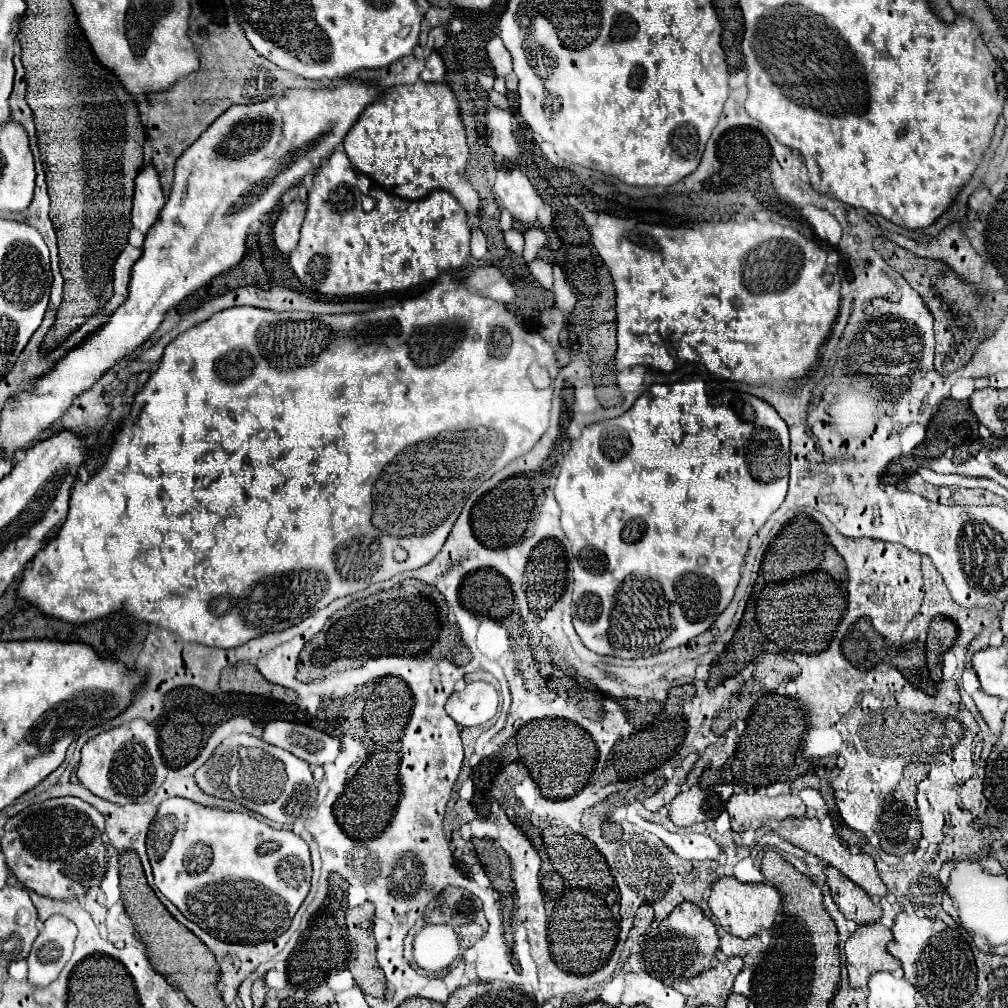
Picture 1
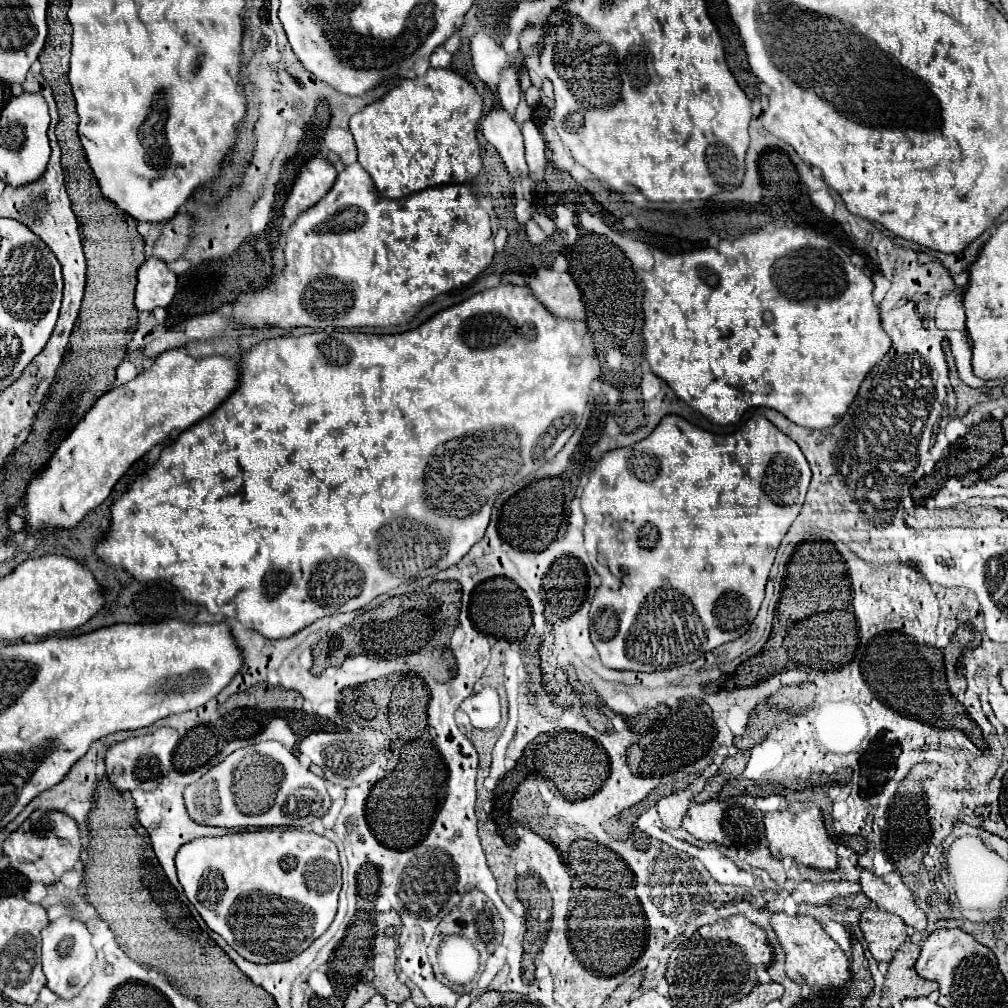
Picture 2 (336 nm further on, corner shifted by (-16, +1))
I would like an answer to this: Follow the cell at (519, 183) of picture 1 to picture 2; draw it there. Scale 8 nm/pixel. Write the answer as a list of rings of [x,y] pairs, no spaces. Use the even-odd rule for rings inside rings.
[[[496,104],[482,120],[482,134],[498,150],[508,172],[514,178],[528,176],[522,132],[514,122],[512,114],[508,114],[500,104]]]

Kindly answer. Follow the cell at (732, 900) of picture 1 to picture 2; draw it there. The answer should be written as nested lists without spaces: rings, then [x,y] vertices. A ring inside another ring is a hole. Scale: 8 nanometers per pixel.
[[[772,914],[772,926],[786,952],[786,974],[796,984],[810,984],[820,988],[846,988],[850,982],[850,962],[840,946],[826,934],[826,930],[812,916]]]

